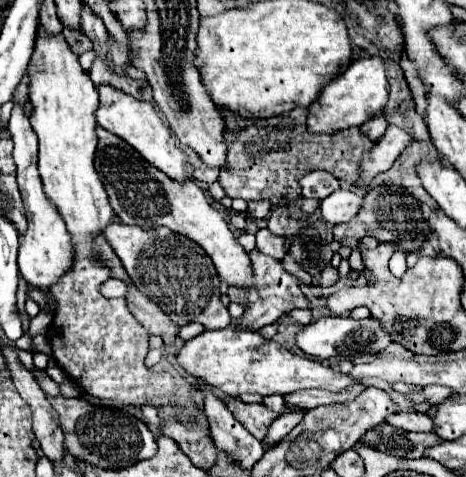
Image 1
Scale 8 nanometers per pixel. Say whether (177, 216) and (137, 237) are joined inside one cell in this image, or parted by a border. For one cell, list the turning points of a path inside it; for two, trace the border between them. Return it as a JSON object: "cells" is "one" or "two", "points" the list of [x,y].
{"cells":"two","points":[[120,221],[123,224],[140,226],[143,230],[167,227],[177,234],[194,240],[211,257],[220,276],[220,281]]}

